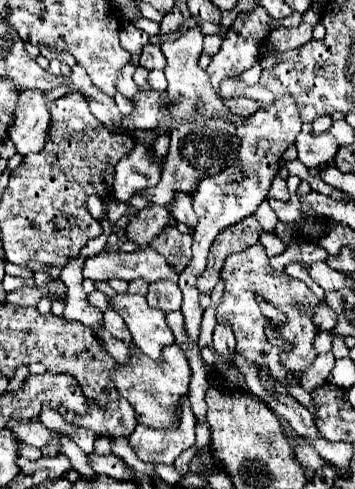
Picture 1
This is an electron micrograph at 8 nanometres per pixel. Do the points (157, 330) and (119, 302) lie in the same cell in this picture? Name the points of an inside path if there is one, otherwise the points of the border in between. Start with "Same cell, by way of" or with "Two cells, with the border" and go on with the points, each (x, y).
Same cell, by way of (156, 335), (137, 310)

